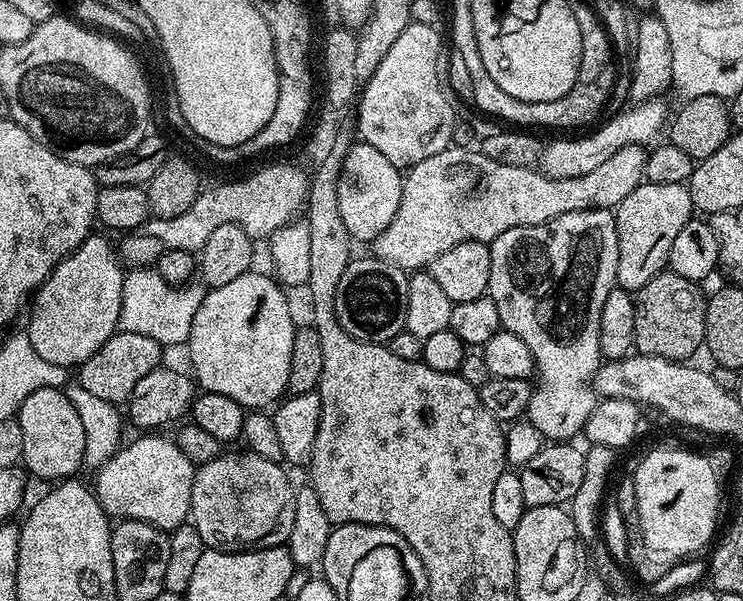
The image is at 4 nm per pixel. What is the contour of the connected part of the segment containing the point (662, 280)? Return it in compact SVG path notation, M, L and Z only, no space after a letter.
M671 270L659 272L646 286L642 286L635 293L634 334L635 351L641 356L657 356L677 362L688 362L696 351L701 351L704 344L704 331L706 330L706 292L701 285L690 278L682 278L682 274L674 274Z

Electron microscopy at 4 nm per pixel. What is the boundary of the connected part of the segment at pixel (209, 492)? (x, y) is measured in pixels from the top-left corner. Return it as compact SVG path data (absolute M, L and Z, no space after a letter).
M225 451L197 467L190 494L190 523L202 534L205 549L250 552L257 548L279 548L287 545L290 538L297 489L289 473L284 473L275 460L243 451Z

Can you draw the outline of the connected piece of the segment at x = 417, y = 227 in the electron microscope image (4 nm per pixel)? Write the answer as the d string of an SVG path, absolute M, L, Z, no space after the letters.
M631 144L622 150L618 150L607 162L602 162L602 166L590 170L590 174L578 174L578 178L550 178L545 172L539 171L535 167L502 166L502 162L494 162L494 158L486 158L486 154L482 154L478 150L472 149L471 152L468 148L456 147L449 146L446 150L442 150L442 154L433 154L431 158L426 158L426 162L418 162L414 167L407 169L404 176L404 185L402 186L402 202L398 202L398 214L394 214L394 222L390 222L390 226L386 226L386 230L382 230L382 234L378 234L378 238L371 241L370 244L371 251L377 260L385 260L405 270L424 270L434 262L434 258L438 258L438 254L446 254L446 250L450 250L453 246L458 246L462 242L477 240L483 244L488 244L494 238L498 238L498 234L506 234L506 230L525 228L525 226L538 226L550 222L562 214L570 214L578 210L590 210L591 208L615 210L622 202L622 198L626 198L626 194L630 194L630 190L637 188L644 180L646 152L639 144Z

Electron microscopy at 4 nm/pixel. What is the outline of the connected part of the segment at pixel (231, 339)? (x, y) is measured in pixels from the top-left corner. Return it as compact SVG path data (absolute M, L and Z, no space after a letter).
M249 270L242 274L242 278L226 282L226 286L208 288L198 306L198 314L194 314L192 329L186 341L195 383L203 391L234 398L234 402L238 402L245 410L267 409L288 392L290 350L294 350L294 334L297 330L297 325L292 324L288 300L284 297L285 289L271 275L263 276L256 271Z

